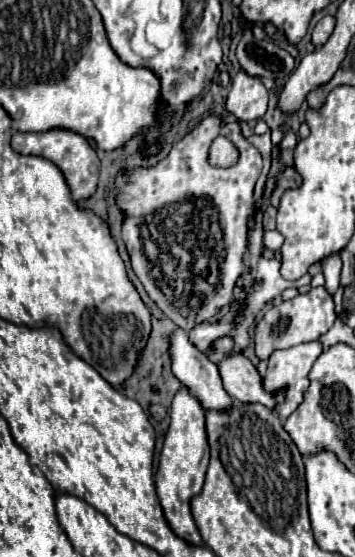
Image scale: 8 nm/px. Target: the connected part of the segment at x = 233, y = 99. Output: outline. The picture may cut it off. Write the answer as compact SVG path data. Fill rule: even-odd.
M240 71L232 79L232 87L226 99L226 111L230 111L240 121L257 121L254 133L262 135L269 127L262 120L268 107L268 91L258 77L250 77ZM260 119L260 120L258 120Z

